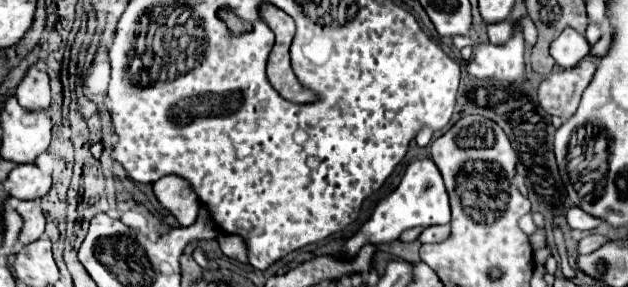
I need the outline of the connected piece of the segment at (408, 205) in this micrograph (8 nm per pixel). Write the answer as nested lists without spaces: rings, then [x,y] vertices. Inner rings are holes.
[[[419,158],[419,160],[415,160],[407,166],[407,172],[401,178],[401,184],[387,198],[383,198],[377,204],[369,222],[363,224],[363,228],[353,238],[347,240],[341,256],[343,258],[353,258],[353,254],[357,254],[357,250],[363,244],[393,242],[407,228],[413,228],[413,226],[427,228],[427,226],[433,226],[433,224],[449,224],[449,220],[451,220],[449,198],[447,198],[447,190],[445,190],[441,172],[431,158]]]

